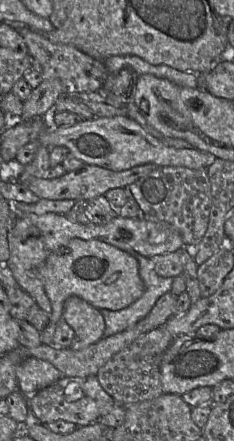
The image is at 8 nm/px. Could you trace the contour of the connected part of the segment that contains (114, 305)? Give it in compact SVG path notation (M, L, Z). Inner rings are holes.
M72 239L58 249L48 252L40 274L52 306L49 323L40 333L41 343L44 345L52 344L68 297L78 296L99 310L117 311L133 304L145 292L137 259L129 252L97 239Z

